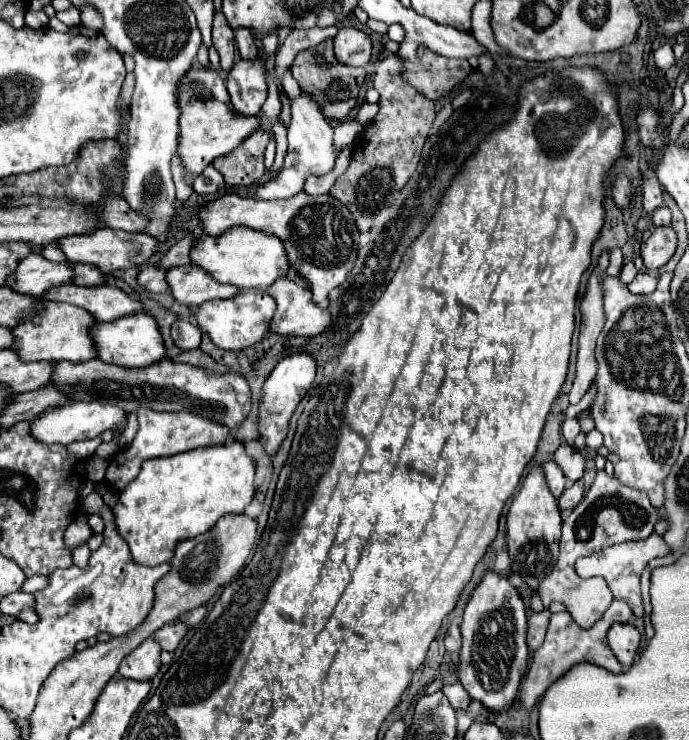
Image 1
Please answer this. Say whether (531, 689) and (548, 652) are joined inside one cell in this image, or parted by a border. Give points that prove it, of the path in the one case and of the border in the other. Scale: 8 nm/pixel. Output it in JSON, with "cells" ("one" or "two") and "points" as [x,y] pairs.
{"cells":"one","points":[[534,671]]}

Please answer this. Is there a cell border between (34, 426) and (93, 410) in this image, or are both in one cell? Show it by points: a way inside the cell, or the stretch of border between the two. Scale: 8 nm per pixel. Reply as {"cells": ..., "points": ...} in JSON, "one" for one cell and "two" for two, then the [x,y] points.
{"cells":"one","points":[[64,422]]}

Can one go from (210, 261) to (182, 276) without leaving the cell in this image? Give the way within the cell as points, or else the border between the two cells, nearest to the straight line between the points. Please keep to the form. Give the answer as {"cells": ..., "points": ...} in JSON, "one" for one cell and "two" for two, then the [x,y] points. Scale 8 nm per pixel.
{"cells":"two","points":[[190,264],[204,269],[215,281],[225,285],[233,285],[233,287],[238,287],[238,290]]}

